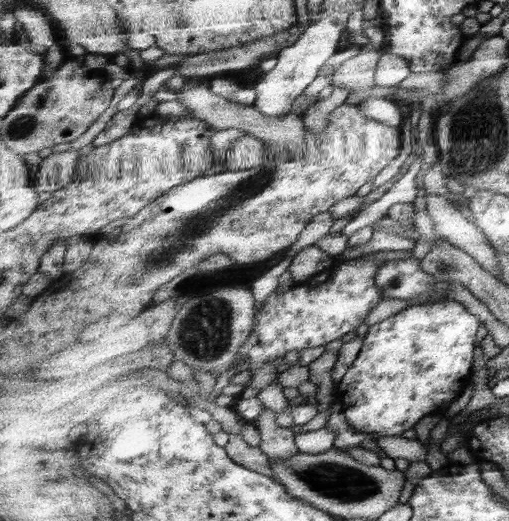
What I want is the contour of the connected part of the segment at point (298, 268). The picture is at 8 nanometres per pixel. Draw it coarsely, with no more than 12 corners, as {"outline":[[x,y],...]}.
{"outline":[[313,245],[298,252],[289,268],[301,285],[336,263]]}

